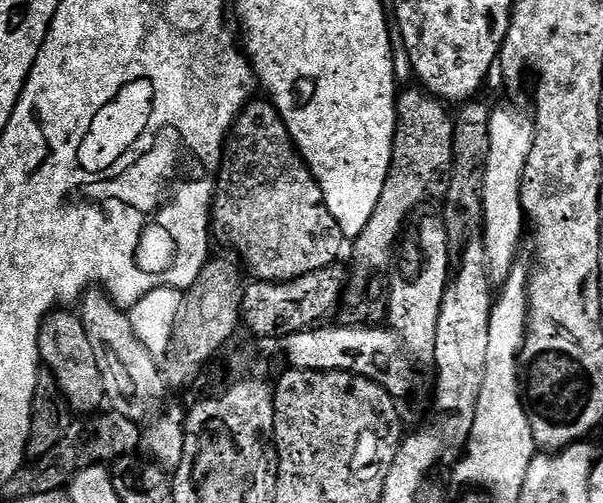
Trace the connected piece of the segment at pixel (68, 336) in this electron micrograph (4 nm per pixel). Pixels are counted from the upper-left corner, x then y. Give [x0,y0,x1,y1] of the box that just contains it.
[40,311,106,414]

